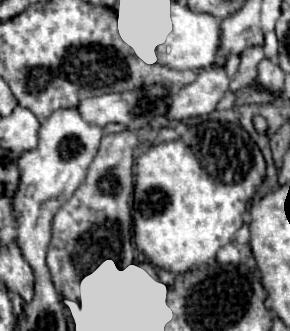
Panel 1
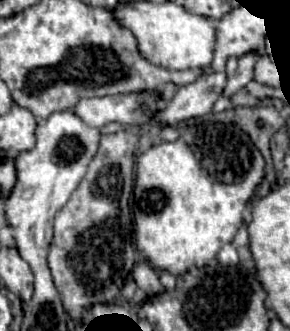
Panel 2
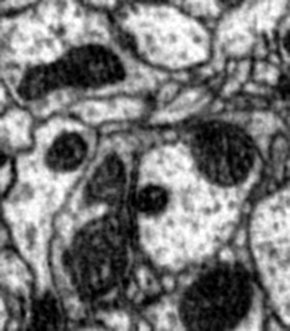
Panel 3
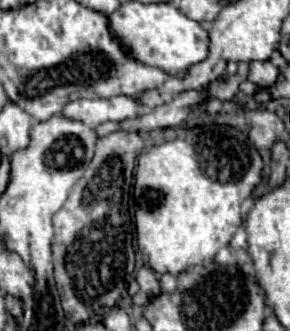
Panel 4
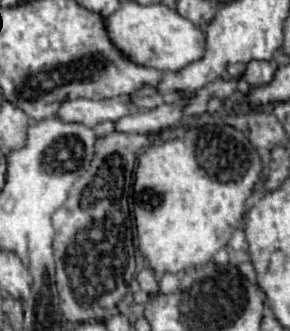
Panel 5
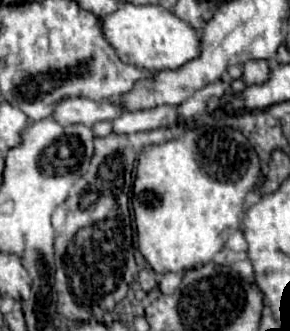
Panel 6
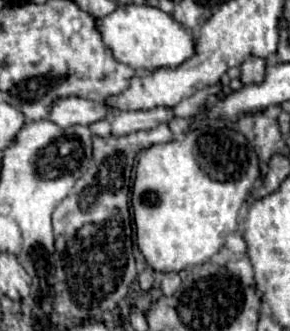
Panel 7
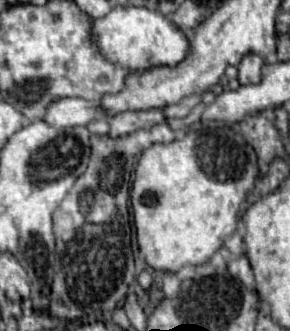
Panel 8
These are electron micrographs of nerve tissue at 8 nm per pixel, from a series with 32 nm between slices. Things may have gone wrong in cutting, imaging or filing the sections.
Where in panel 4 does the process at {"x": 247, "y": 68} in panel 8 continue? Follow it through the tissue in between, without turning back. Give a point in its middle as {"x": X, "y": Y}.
{"x": 261, "y": 73}

